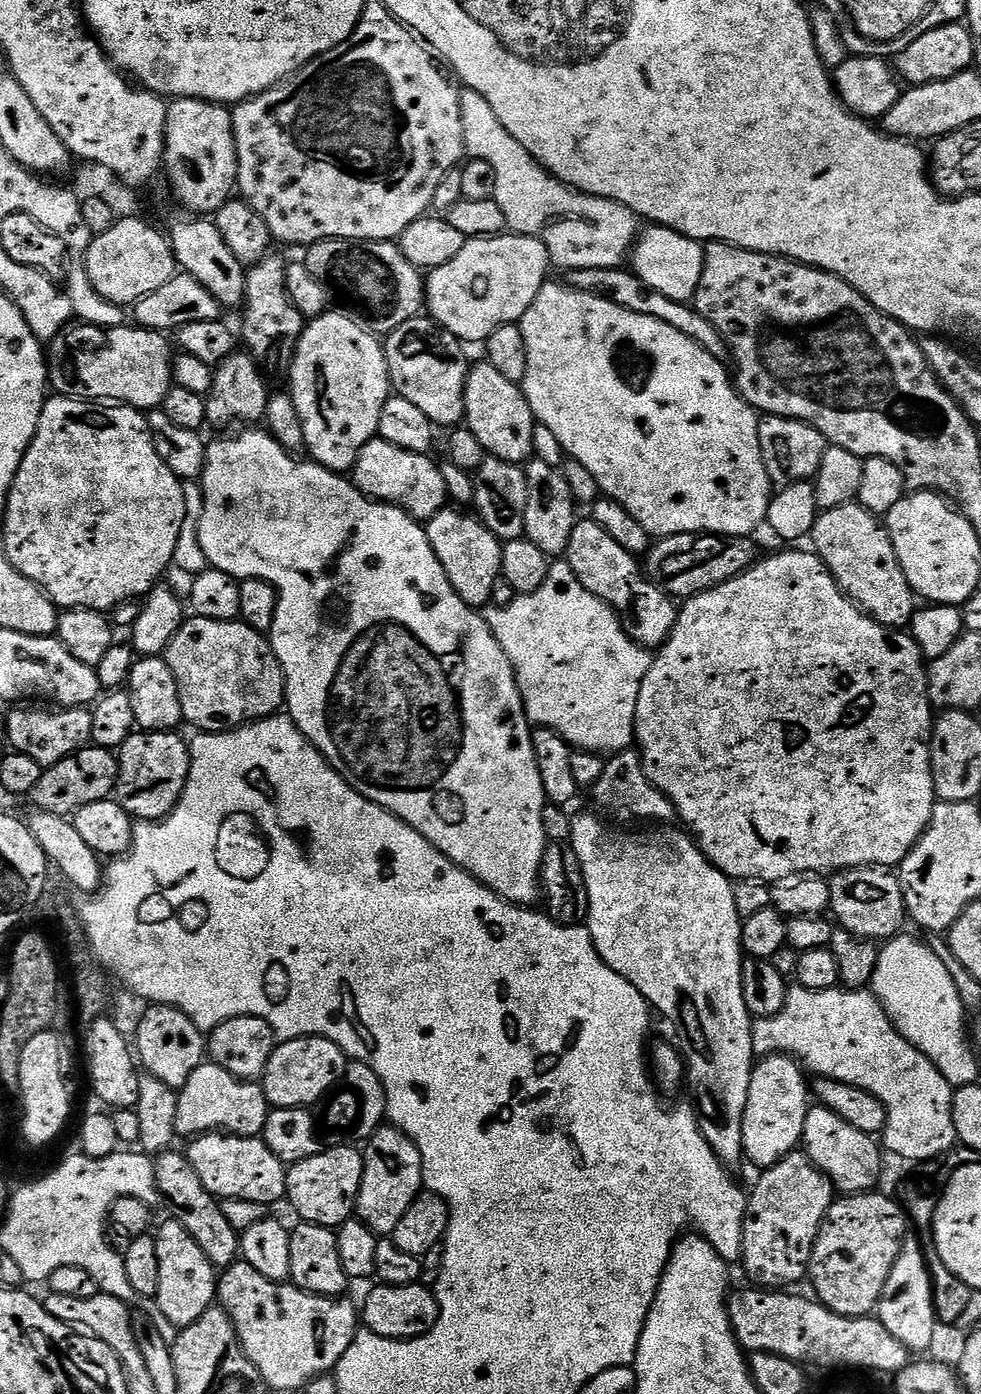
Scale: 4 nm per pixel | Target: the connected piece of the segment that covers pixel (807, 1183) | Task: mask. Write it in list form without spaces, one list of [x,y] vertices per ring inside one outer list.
[[[797,1150],[789,1154],[786,1158],[782,1158],[782,1162],[778,1162],[773,1168],[765,1168],[759,1173],[760,1181],[753,1186],[752,1192],[748,1196],[748,1213],[744,1216],[744,1251],[742,1253],[742,1265],[744,1264],[744,1272],[753,1280],[753,1285],[759,1286],[765,1290],[788,1290],[796,1284],[800,1279],[808,1276],[808,1266],[812,1263],[812,1248],[816,1245],[816,1239],[820,1233],[820,1228],[824,1224],[824,1219],[828,1213],[834,1199],[834,1189],[831,1182],[824,1177],[816,1167],[812,1165],[812,1160],[803,1151]]]

